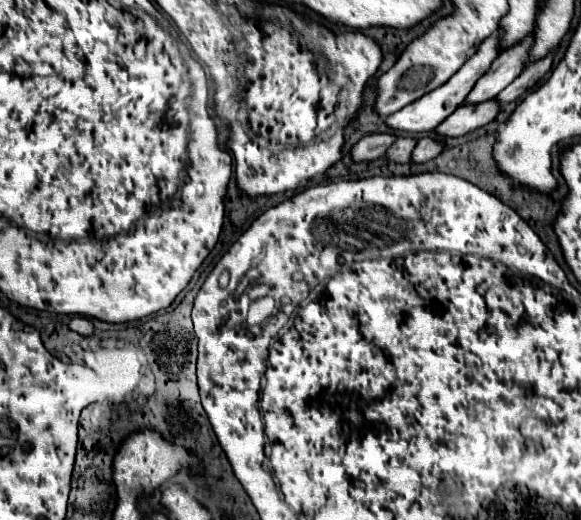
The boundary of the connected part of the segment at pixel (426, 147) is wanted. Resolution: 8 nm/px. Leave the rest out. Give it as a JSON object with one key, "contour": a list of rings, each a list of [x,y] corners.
{"contour":[[[426,136],[426,138],[420,138],[418,144],[414,146],[410,162],[412,164],[422,164],[422,162],[428,162],[428,160],[436,158],[440,152],[442,152],[442,144],[436,138]]]}

